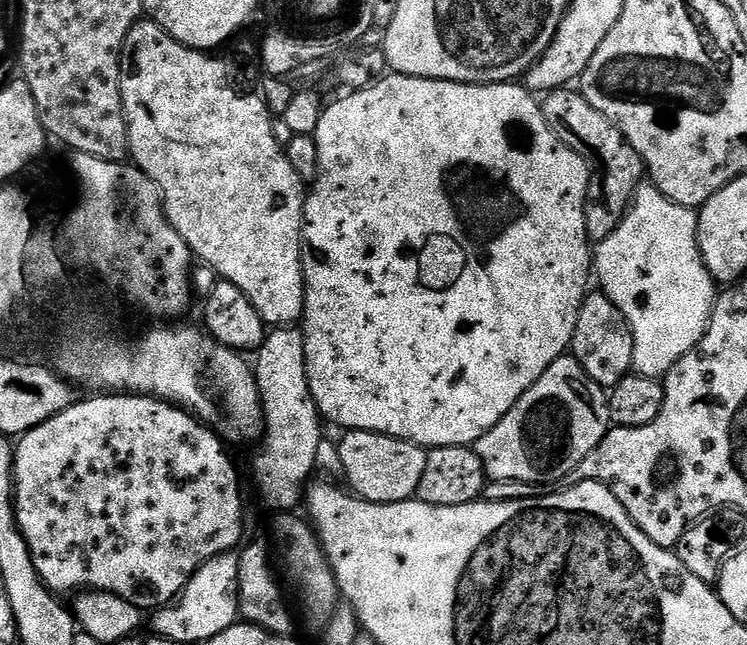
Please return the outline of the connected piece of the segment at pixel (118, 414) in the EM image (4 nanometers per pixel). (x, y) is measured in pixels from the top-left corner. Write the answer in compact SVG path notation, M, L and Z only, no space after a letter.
M100 394L93 400L81 399L54 418L42 422L34 430L25 432L14 444L12 479L16 502L16 521L20 533L26 538L38 578L54 594L60 592L79 593L81 590L109 592L126 598L142 610L155 610L171 604L190 582L190 578L210 558L223 552L233 551L244 532L244 500L240 497L240 476L236 464L224 449L225 441L209 425L199 421L183 408L158 400L155 396L139 394Z

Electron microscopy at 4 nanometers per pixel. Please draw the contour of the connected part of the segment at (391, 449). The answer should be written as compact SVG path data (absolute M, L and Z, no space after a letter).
M348 430L343 436L344 441L340 444L340 464L344 467L345 478L348 479L347 487L355 495L375 504L397 504L415 497L418 482L422 482L422 474L426 471L428 454L425 449L419 444L411 444L408 440L399 440L377 432Z

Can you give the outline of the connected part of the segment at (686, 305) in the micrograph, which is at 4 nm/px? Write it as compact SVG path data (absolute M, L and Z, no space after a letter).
M651 182L641 183L636 189L636 194L632 198L631 205L627 214L622 218L622 222L614 230L614 234L610 234L604 240L599 241L594 248L594 276L600 279L599 287L604 295L609 296L618 306L618 310L628 320L628 324L632 327L632 337L634 338L634 358L632 359L632 367L639 375L650 376L653 378L663 378L667 376L671 368L676 365L677 360L681 360L690 349L697 344L704 332L708 329L708 323L712 317L712 307L716 304L718 295L718 285L708 273L708 267L704 264L704 259L700 256L700 247L698 246L698 238L696 237L696 221L697 213L686 206L678 206L670 198L666 198L656 189L655 184Z

